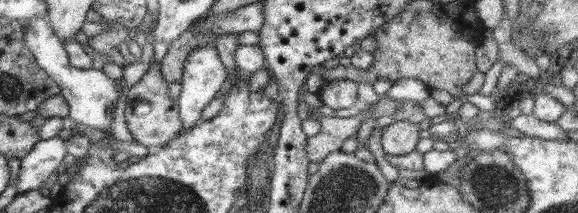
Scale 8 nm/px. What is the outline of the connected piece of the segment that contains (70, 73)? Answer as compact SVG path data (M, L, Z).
M35 16L35 18L29 18L28 20L24 20L24 22L29 26L27 32L23 33L24 44L34 55L38 66L59 86L59 94L69 108L69 114L67 116L70 117L76 125L84 125L90 129L107 133L108 127L110 127L110 123L112 123L112 113L114 113L119 99L119 92L113 80L110 80L101 70L92 69L92 67L86 70L80 70L70 66L65 50L61 45L61 40L53 33L46 18L37 18L37 16Z

